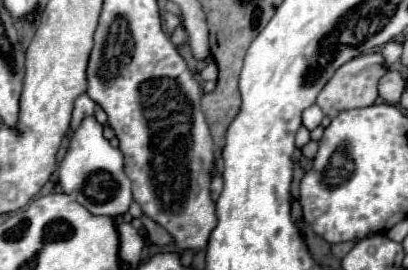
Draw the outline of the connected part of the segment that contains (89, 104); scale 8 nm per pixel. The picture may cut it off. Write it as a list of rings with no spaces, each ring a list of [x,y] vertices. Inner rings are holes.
[[[84,92],[82,96],[78,96],[78,100],[74,102],[74,114],[72,114],[72,124],[70,124],[70,128],[74,130],[74,128],[82,122],[82,118],[94,114],[94,106],[96,106],[96,102],[90,100],[90,96],[86,96],[86,92]]]

